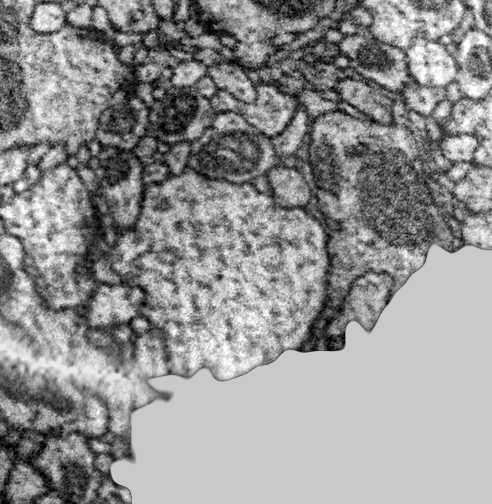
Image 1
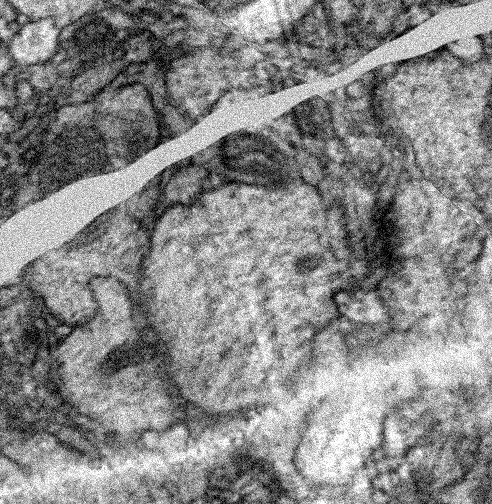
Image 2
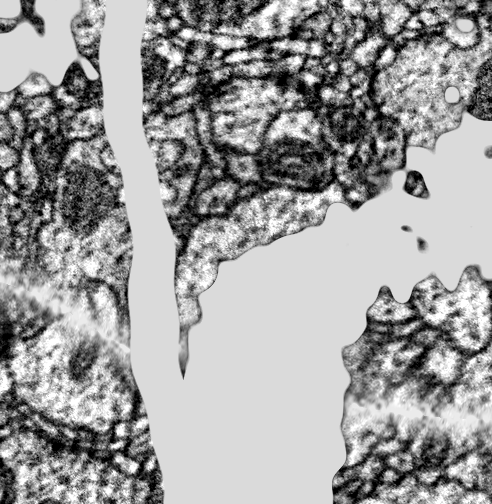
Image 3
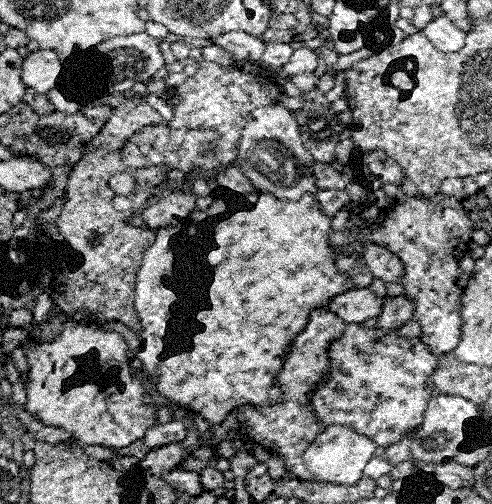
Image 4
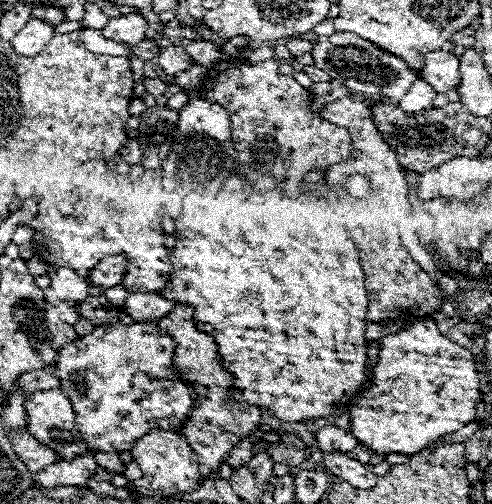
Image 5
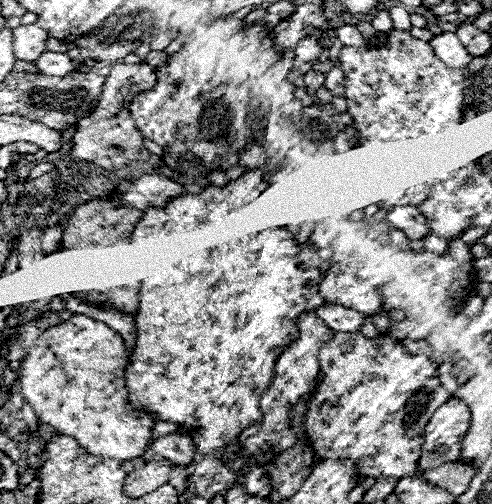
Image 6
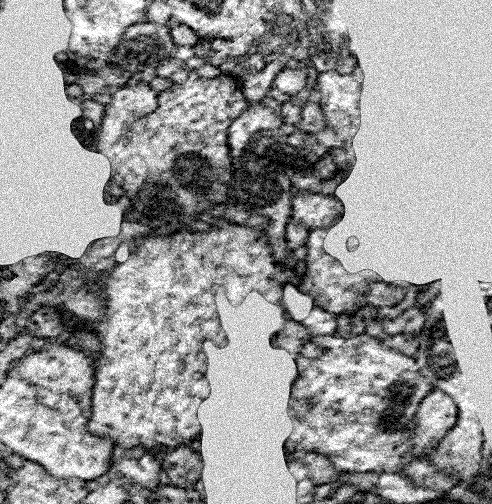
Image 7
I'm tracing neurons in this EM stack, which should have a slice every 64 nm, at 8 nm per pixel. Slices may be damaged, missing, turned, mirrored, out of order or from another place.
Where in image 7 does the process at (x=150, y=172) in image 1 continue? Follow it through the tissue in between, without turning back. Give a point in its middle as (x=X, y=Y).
(x=296, y=235)

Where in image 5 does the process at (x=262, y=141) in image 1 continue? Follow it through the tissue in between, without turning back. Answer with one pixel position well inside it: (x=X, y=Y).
(x=203, y=155)

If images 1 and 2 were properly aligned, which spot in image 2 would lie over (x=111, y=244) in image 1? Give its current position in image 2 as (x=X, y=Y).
(x=370, y=248)

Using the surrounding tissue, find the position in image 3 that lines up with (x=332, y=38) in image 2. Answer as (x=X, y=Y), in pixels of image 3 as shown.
(x=342, y=35)

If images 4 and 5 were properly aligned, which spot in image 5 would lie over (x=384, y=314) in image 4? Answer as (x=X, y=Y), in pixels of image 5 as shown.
(x=118, y=314)

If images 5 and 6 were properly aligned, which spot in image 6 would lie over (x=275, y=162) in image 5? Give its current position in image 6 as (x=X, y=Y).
(x=201, y=136)

